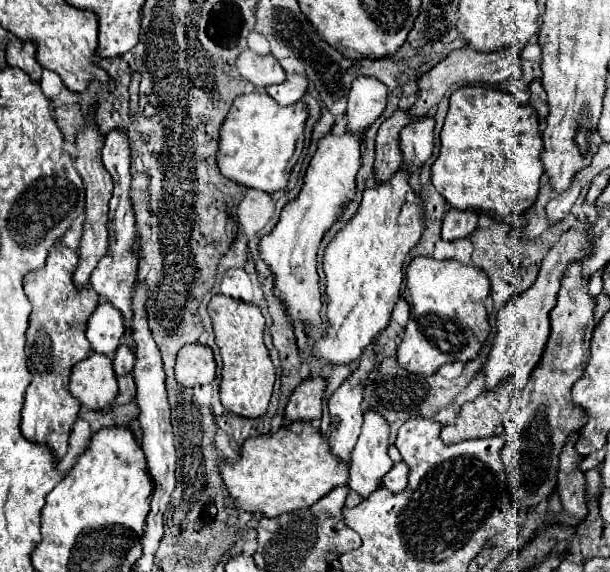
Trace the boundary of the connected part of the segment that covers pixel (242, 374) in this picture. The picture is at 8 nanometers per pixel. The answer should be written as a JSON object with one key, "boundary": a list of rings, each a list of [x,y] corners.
{"boundary":[[[215,294],[207,306],[207,312],[223,360],[221,388],[219,388],[221,404],[237,416],[245,416],[245,418],[263,416],[267,412],[275,384],[275,366],[263,344],[265,318],[261,310],[251,302],[241,302],[223,294]]]}

